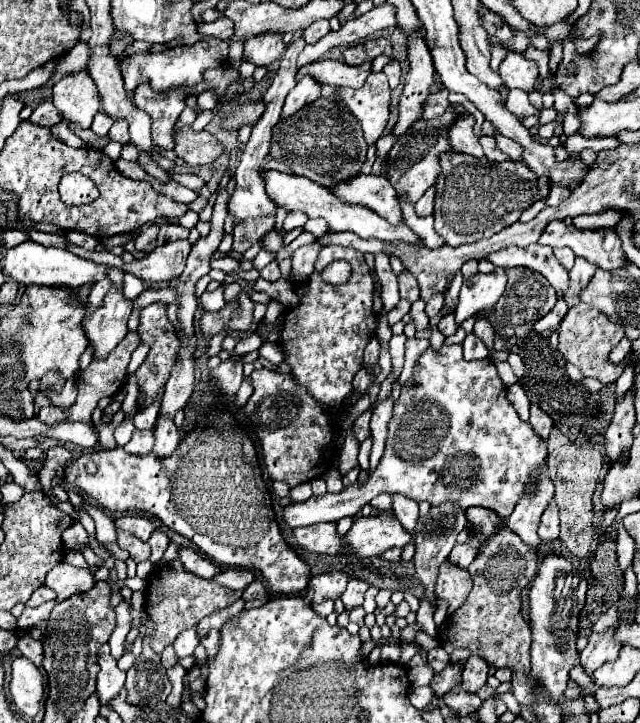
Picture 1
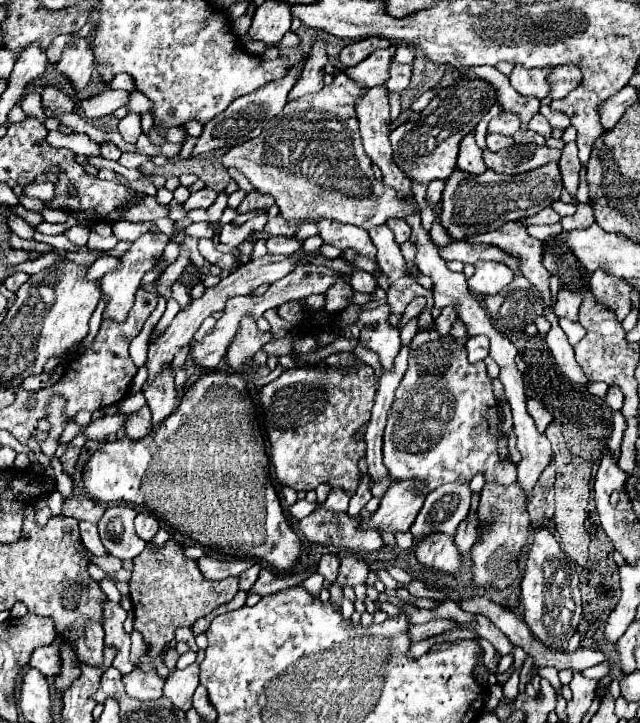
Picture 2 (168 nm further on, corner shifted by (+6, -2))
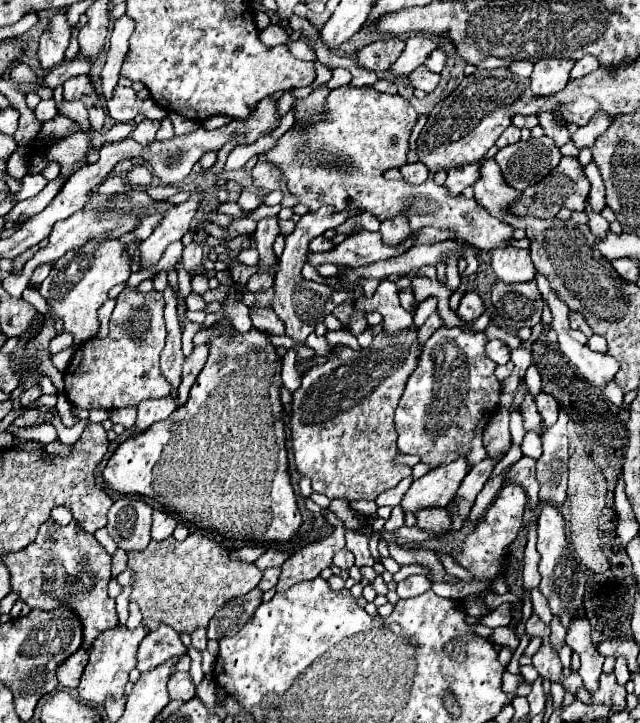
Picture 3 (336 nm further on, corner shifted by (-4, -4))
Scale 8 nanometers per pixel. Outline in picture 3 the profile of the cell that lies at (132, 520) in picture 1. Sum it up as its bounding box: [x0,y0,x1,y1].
[152,510,176,540]

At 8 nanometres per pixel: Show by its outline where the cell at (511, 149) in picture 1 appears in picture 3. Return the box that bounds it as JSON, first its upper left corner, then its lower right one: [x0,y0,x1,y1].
[496,126,520,148]

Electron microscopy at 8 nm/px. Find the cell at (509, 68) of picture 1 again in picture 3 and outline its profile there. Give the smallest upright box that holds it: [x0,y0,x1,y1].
[532,58,574,96]

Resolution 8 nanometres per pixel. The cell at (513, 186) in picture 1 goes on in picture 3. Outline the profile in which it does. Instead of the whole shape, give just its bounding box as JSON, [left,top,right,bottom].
[514,156,590,218]

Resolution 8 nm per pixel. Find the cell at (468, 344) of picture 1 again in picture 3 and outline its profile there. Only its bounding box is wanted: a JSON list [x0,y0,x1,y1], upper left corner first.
[486,340,510,364]

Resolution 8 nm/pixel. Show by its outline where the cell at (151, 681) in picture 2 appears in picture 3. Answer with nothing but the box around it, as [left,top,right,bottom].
[168,672,196,700]

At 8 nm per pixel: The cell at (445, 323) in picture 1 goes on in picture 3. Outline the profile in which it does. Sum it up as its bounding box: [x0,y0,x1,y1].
[456,292,486,322]

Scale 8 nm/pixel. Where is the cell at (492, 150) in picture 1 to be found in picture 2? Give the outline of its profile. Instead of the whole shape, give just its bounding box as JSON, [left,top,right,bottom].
[484,144,560,176]

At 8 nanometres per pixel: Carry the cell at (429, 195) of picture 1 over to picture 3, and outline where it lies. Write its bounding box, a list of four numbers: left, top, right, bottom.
[446,162,480,194]

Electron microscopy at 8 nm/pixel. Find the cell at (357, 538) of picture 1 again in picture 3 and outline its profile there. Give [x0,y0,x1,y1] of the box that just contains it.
[402,458,470,512]

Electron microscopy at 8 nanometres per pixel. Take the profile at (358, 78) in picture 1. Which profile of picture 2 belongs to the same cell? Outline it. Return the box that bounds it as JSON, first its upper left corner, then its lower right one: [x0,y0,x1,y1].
[342,46,396,88]

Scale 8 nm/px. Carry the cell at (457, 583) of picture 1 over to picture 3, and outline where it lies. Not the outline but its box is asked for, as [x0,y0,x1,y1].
[414,508,450,532]

